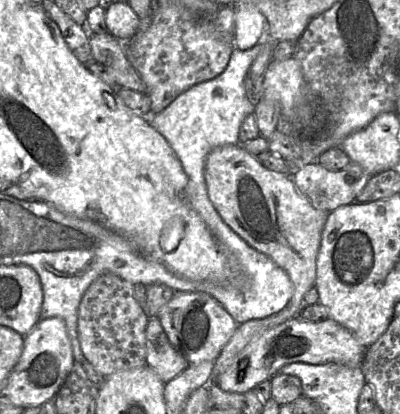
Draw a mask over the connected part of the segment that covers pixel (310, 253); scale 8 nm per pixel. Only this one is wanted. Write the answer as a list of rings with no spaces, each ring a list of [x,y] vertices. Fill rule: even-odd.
[[[241,144],[226,145],[214,149],[208,155],[205,181],[208,196],[224,222],[251,247],[268,256],[287,273],[294,285],[292,303],[299,305],[305,294],[315,285],[317,256],[329,212],[315,209],[297,190],[293,181],[295,168],[289,165],[291,174],[275,173],[269,171]]]

